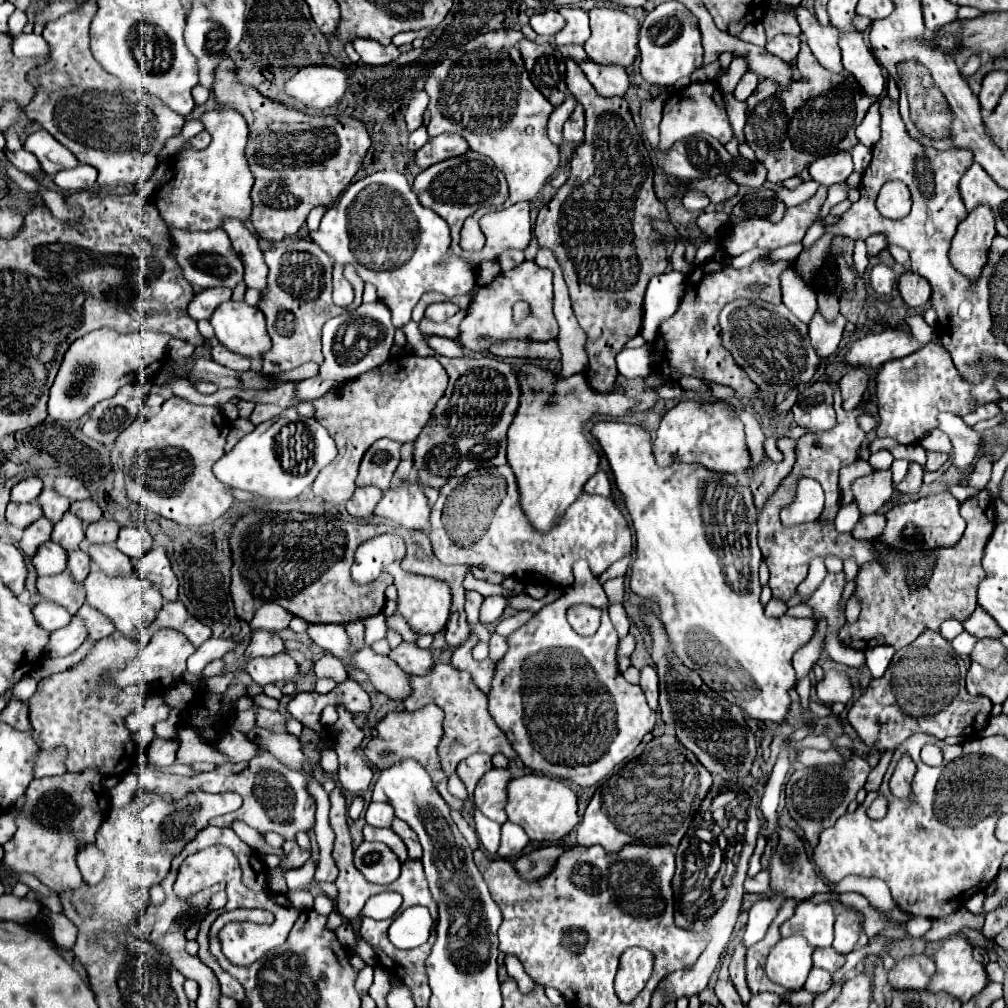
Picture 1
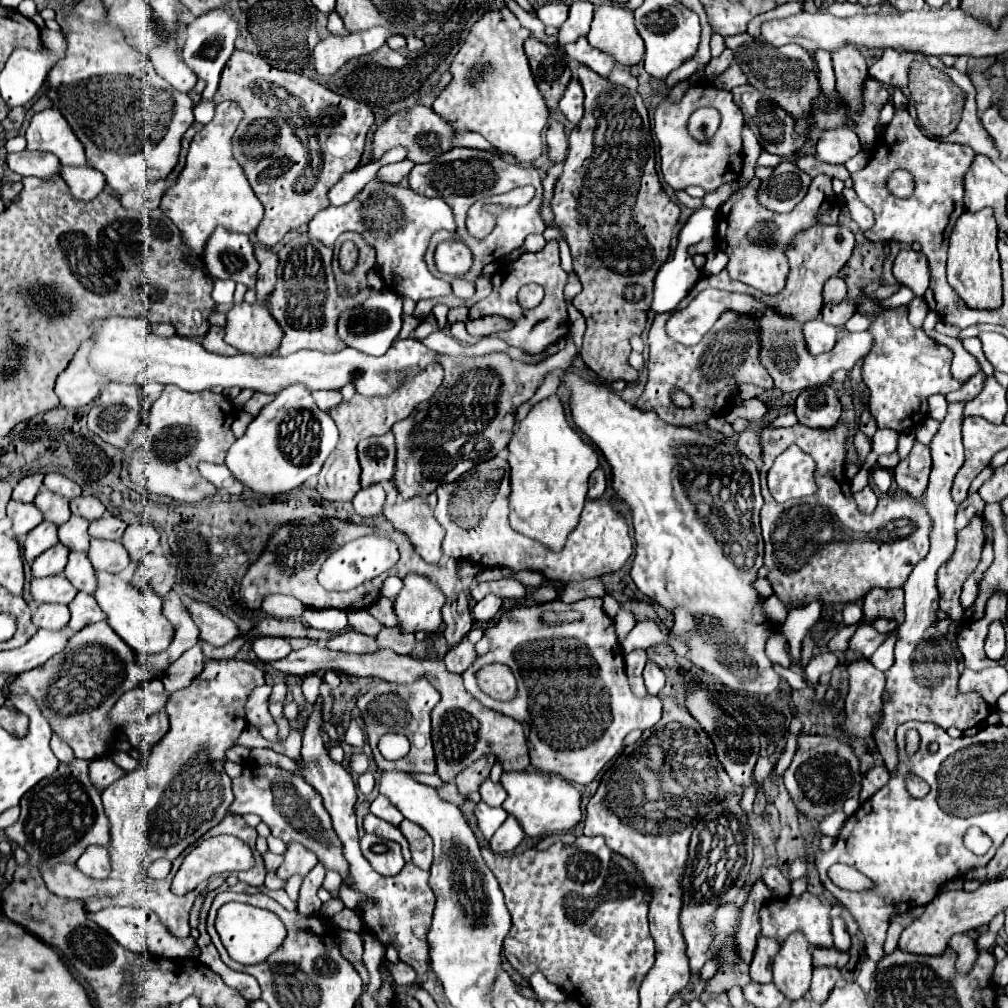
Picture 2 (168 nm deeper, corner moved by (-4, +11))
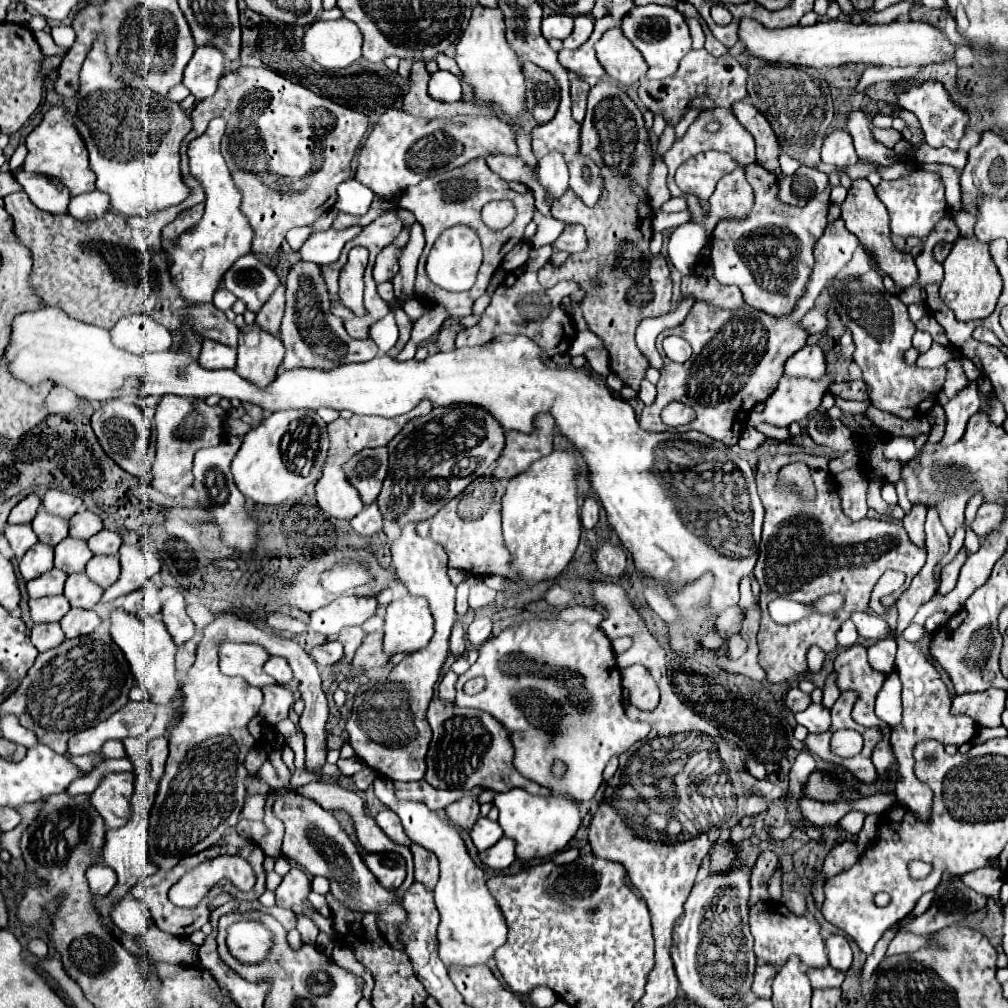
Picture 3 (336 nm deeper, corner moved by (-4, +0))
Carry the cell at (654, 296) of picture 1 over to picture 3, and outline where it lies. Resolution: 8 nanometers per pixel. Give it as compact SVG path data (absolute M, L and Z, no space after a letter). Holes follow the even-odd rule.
M686 222L670 234L668 258L682 272L682 276L686 276L694 268L704 246L706 246L704 226L694 224L694 222Z

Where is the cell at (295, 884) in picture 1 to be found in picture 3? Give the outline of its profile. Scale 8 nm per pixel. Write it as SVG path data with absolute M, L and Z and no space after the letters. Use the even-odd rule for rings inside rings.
M298 916L298 926L296 926L296 928L298 928L298 932L300 932L304 944L314 944L314 942L316 942L318 928L316 928L316 924L314 924L310 918Z

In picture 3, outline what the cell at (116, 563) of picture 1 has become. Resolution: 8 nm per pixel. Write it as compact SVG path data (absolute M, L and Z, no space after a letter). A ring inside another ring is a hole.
M92 556L86 564L86 576L98 586L108 588L120 576L120 562L116 556Z

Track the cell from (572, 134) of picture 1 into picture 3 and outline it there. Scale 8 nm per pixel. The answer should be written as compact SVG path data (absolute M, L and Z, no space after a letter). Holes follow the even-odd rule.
M572 80L572 84L570 84L570 92L572 92L572 116L574 116L576 122L584 120L588 90L590 90L590 86L584 80Z

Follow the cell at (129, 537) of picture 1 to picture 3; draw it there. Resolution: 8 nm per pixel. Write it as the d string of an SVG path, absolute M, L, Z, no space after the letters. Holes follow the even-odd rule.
M120 546L120 568L120 578L110 588L106 588L100 602L110 602L118 596L144 588L146 582L160 572L160 560L150 550L136 546Z

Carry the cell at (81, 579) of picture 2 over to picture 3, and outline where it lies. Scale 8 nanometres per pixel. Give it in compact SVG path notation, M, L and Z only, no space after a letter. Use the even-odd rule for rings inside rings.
M84 572L68 576L64 584L64 596L68 598L72 608L94 608L102 594L104 590L98 584L92 584L92 580L88 580Z

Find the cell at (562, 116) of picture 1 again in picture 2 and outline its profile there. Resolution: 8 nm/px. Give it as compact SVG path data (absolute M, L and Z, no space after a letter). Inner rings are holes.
M554 119L546 131L546 141L548 141L548 157L550 161L558 163L564 161L566 149L568 149L568 139L564 135L564 123L560 119Z

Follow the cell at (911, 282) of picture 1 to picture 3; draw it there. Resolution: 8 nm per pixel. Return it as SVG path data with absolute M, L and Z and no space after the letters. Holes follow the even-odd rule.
M854 180L846 200L842 202L842 218L846 222L846 228L862 242L862 246L868 250L868 254L872 256L872 262L876 264L878 270L886 272L902 290L906 290L908 286L912 286L918 278L918 270L914 264L914 258L910 254L900 252L890 238L890 226L888 226L888 212L884 208L884 204L878 200L874 186L868 180Z

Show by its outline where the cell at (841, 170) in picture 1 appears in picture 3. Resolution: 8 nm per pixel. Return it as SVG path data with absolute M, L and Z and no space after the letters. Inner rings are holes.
M834 130L826 136L822 146L822 162L834 166L850 166L858 162L852 138L846 130Z

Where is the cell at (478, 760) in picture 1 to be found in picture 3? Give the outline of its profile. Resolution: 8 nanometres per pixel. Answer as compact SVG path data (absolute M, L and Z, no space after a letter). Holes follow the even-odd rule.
M462 798L462 800L456 800L450 806L446 806L444 812L446 812L446 818L450 824L470 832L478 820L478 812L480 812L478 808L480 808L478 798Z

